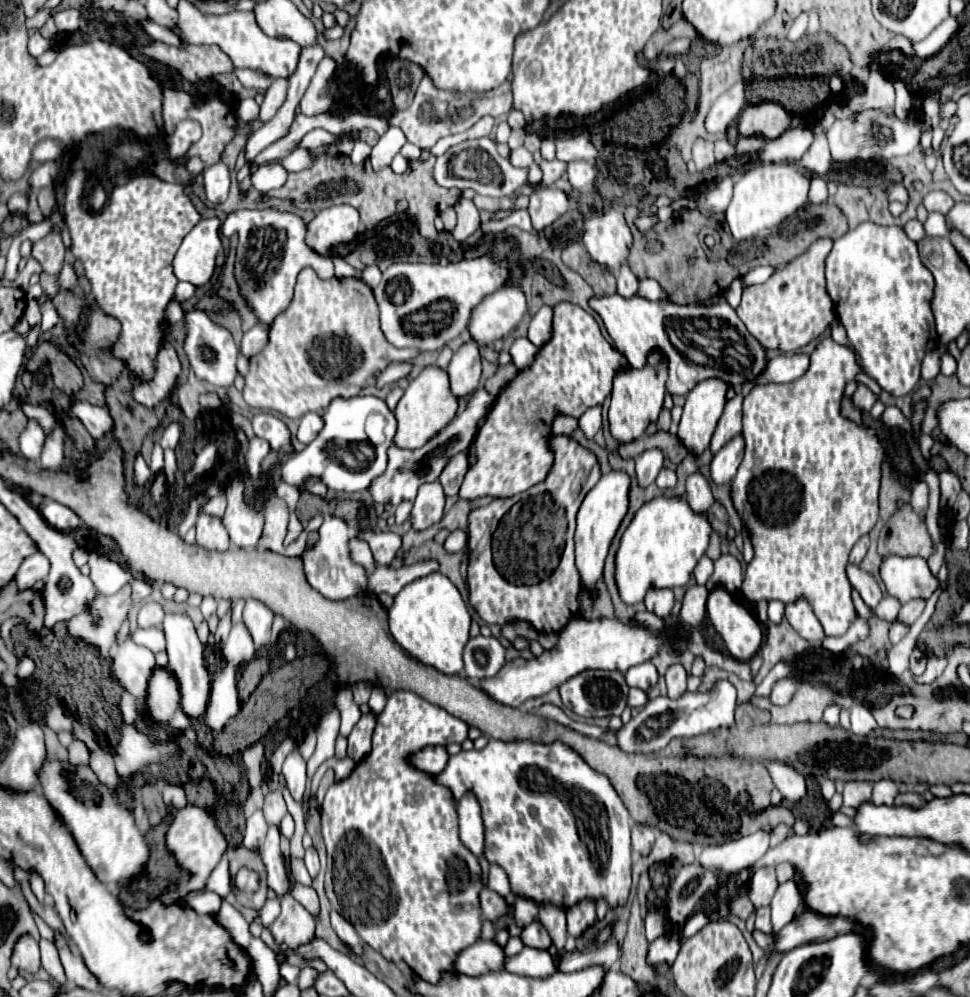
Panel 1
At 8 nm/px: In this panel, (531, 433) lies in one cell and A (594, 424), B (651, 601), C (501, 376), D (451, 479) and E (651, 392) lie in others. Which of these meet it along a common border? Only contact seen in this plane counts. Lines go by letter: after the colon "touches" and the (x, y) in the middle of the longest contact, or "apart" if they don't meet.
A: touches (587, 409)
B: apart
C: touches (507, 384)
D: touches (465, 474)
E: touches (614, 377)

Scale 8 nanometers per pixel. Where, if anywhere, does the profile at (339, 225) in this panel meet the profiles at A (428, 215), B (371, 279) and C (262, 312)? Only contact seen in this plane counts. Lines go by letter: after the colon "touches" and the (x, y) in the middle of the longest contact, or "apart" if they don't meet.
A: touches (349, 205)
B: apart
C: touches (309, 247)

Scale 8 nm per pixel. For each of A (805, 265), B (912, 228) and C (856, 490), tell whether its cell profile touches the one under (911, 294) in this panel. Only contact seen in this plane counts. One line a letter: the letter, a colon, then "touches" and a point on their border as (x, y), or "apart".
A: touches (826, 281)
B: touches (907, 235)
C: touches (857, 357)

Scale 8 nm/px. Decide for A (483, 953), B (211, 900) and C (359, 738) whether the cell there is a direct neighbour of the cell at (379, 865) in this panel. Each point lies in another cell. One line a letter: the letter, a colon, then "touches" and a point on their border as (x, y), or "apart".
A: touches (460, 951)
B: apart
C: touches (370, 743)

